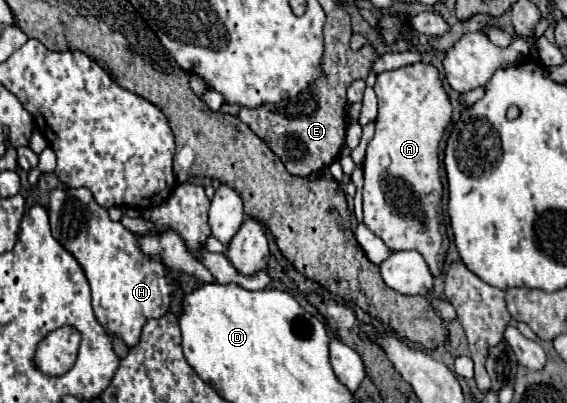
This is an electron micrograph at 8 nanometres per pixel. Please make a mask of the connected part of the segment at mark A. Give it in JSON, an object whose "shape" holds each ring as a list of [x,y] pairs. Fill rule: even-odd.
{"shape":[[[426,63],[406,65],[380,73],[374,85],[378,95],[376,133],[366,149],[364,169],[364,223],[390,251],[416,249],[426,259],[430,273],[440,275],[448,241],[440,231],[442,183],[438,145],[450,123],[452,105],[436,67]]]}

